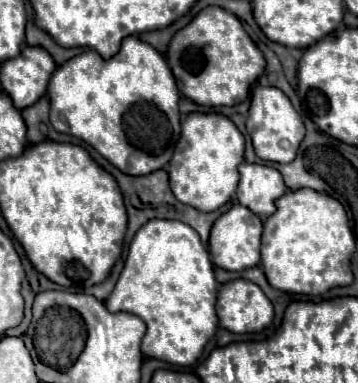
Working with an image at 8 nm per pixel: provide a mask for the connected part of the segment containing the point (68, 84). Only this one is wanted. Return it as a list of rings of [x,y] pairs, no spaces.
[[[129,35],[127,39],[123,39],[119,53],[109,61],[101,61],[95,51],[85,51],[73,57],[71,61],[55,69],[55,75],[51,77],[51,83],[47,87],[47,95],[51,99],[51,125],[61,133],[69,133],[87,141],[123,173],[145,175],[169,163],[173,155],[173,145],[179,139],[181,131],[177,107],[179,91],[175,85],[175,77],[167,67],[167,61],[149,43],[143,43],[137,37]]]

